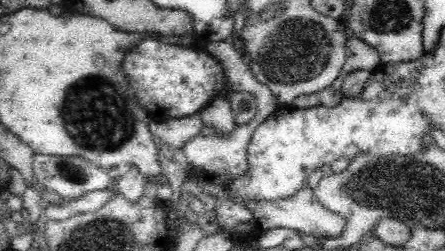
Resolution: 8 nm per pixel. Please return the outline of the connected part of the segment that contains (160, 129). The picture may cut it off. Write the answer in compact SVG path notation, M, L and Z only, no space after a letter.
M198 113L185 118L149 122L149 130L160 145L170 149L182 149L192 137L196 137L203 128L203 119Z

